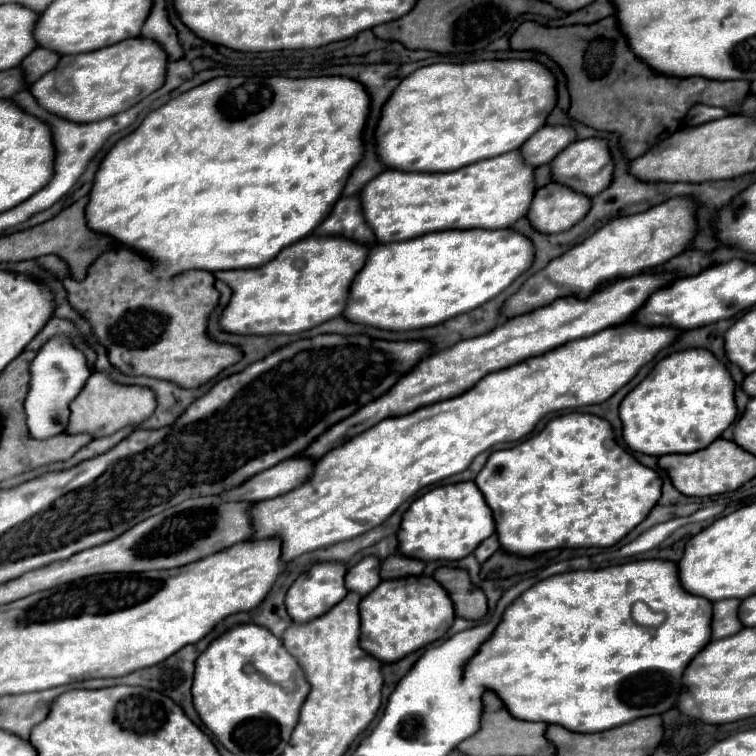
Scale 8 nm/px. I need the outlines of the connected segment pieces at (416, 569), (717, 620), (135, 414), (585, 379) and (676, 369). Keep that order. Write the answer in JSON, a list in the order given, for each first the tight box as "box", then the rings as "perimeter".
[{"box":[380,554,424,580],"perimeter":[[[394,554],[382,562],[380,576],[382,580],[398,580],[398,578],[408,578],[408,576],[420,576],[422,570],[424,570],[424,562]]]},{"box":[712,600,744,640],"perimeter":[[[718,600],[714,602],[712,636],[716,640],[740,632],[744,626],[738,624],[738,604],[740,600]]]},{"box":[66,372,158,438],"perimeter":[[[94,372],[88,378],[86,386],[82,388],[82,394],[78,394],[78,398],[70,404],[72,414],[70,414],[70,424],[66,432],[68,434],[90,432],[96,438],[110,436],[128,424],[144,422],[150,416],[150,412],[154,412],[156,406],[158,402],[154,400],[154,392],[150,392],[150,388],[118,384],[110,378],[108,372]]]},{"box":[252,322,682,562],"perimeter":[[[626,322],[626,328],[606,328],[594,336],[572,340],[562,348],[554,348],[554,352],[546,352],[546,356],[534,356],[502,372],[492,372],[462,396],[418,408],[418,412],[398,416],[394,420],[382,420],[382,424],[376,424],[370,428],[370,432],[362,432],[362,436],[356,436],[354,440],[348,440],[346,444],[324,454],[314,468],[314,476],[300,488],[274,500],[258,502],[252,512],[256,530],[254,538],[260,540],[280,536],[282,560],[290,562],[304,552],[360,536],[380,526],[402,502],[412,498],[418,490],[464,472],[478,454],[492,448],[494,444],[516,442],[528,436],[544,416],[558,410],[606,402],[622,386],[626,386],[642,366],[652,362],[660,350],[672,346],[680,336],[682,332],[674,332],[674,328],[634,328],[634,324]]]},{"box":[620,348,734,456],"perimeter":[[[704,348],[666,356],[620,404],[620,420],[628,448],[650,456],[702,450],[720,438],[734,418],[734,380],[726,366]]]}]

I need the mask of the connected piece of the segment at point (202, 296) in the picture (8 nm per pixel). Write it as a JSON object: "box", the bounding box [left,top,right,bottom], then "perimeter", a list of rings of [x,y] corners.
{"box":[38,250,242,388],"perimeter":[[[110,250],[104,252],[90,268],[82,282],[74,280],[66,262],[60,256],[48,254],[38,258],[38,264],[46,270],[52,270],[62,280],[70,304],[92,322],[92,330],[100,344],[106,346],[108,358],[114,366],[118,366],[124,374],[130,376],[150,376],[172,380],[182,388],[196,388],[206,384],[210,378],[218,376],[224,368],[236,364],[242,358],[242,350],[234,344],[222,344],[208,336],[206,324],[212,310],[218,306],[218,290],[214,288],[214,276],[206,270],[188,270],[172,276],[170,280],[156,278],[152,282],[152,262],[126,250]]]}

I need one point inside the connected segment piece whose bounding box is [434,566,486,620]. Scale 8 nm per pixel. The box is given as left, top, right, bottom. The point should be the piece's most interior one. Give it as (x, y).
(469, 602)

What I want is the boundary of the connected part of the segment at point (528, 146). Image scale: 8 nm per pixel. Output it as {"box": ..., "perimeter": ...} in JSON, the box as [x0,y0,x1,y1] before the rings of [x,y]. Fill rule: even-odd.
{"box":[520,126,576,168],"perimeter":[[[544,126],[520,148],[520,152],[530,166],[538,168],[554,160],[554,156],[558,156],[558,152],[562,152],[574,140],[576,132],[570,126]]]}

